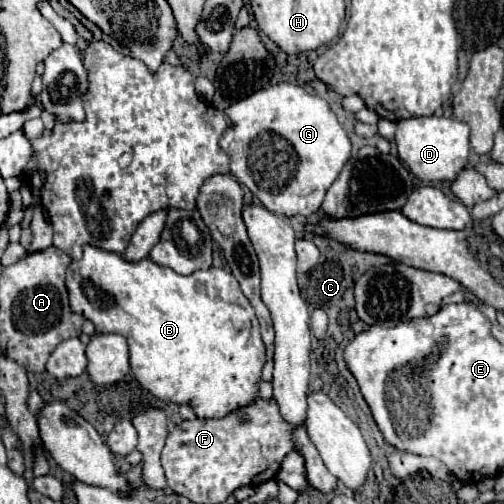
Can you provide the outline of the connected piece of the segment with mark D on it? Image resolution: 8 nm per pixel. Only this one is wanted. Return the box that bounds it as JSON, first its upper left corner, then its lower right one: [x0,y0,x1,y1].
[396,117,470,181]

